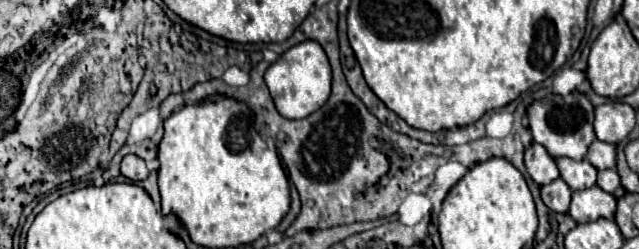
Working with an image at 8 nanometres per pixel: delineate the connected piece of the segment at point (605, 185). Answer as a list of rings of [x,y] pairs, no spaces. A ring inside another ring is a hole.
[[[616,169],[598,171],[598,185],[600,185],[604,191],[614,193],[614,191],[620,187],[620,175],[616,173]]]

